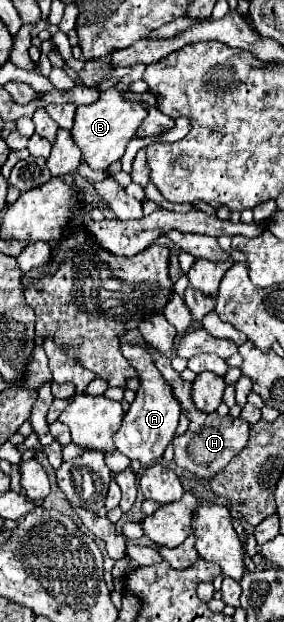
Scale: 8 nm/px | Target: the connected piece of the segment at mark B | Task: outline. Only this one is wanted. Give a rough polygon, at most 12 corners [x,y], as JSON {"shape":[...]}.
{"shape":[[117,88],[77,106],[71,130],[93,170],[125,154],[147,108]]}

